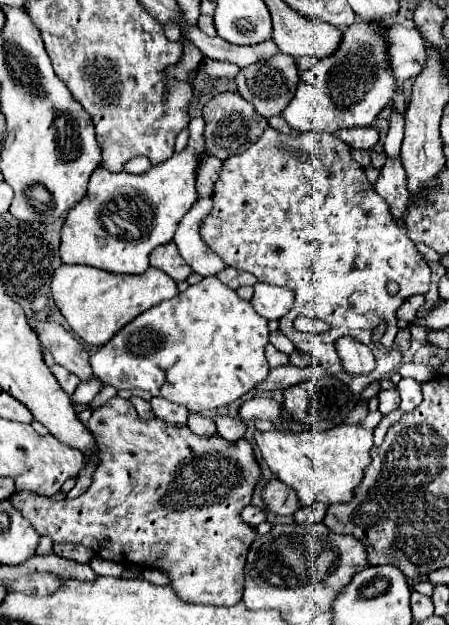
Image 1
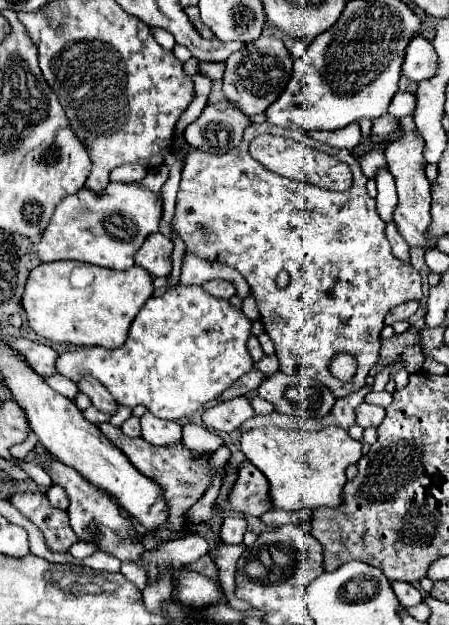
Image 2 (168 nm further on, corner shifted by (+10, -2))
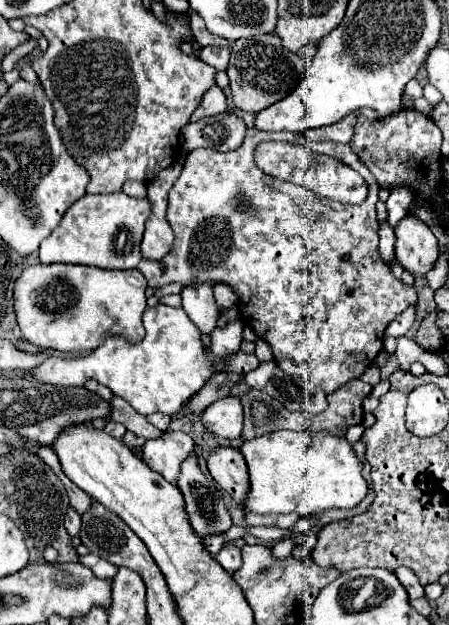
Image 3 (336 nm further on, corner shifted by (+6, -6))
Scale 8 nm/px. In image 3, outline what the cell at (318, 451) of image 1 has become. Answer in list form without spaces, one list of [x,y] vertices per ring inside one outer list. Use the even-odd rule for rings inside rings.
[[[278,430],[252,438],[240,446],[250,468],[250,496],[246,508],[256,514],[296,512],[312,516],[330,508],[354,508],[366,494],[368,484],[362,478],[362,462],[356,458],[346,438],[330,432],[292,432]]]

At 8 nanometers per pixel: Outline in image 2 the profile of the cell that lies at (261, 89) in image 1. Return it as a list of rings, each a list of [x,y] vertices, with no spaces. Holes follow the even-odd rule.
[[[264,34],[258,40],[244,44],[242,52],[234,52],[226,60],[224,96],[230,102],[234,102],[246,116],[260,114],[284,92],[292,72],[294,72],[294,58],[284,46],[284,42],[276,36]]]

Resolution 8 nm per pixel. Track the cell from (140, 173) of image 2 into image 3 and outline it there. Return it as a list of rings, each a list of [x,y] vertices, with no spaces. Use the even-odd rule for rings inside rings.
[[[128,180],[122,186],[122,192],[128,196],[134,196],[134,198],[146,198],[146,184],[138,182],[138,180]]]

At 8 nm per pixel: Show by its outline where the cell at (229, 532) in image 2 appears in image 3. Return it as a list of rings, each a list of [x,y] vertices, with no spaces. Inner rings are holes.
[[[226,544],[226,546],[218,552],[216,560],[222,564],[222,568],[224,568],[228,574],[234,574],[234,572],[242,566],[242,554],[240,554],[240,548],[234,546],[234,544]]]

